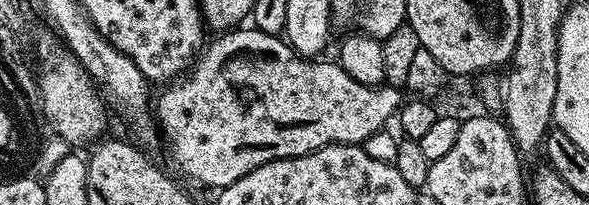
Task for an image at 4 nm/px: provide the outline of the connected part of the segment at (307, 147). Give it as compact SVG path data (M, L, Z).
M246 25L241 29L231 29L225 33L219 34L217 36L218 40L215 41L214 44L207 46L205 50L201 52L197 56L196 62L183 74L181 77L173 80L169 85L163 86L161 88L162 96L157 96L156 99L156 123L160 128L160 135L162 131L162 135L164 138L170 142L170 155L174 158L174 163L179 167L180 170L183 171L184 174L187 175L190 179L195 179L198 183L203 183L206 187L214 187L213 189L221 189L227 187L228 185L232 185L232 181L240 181L240 177L244 177L248 173L252 173L252 169L256 169L260 165L268 165L268 161L276 161L277 159L287 159L288 157L296 157L297 155L307 155L308 153L312 153L316 149L320 149L321 147L326 147L329 143L352 143L355 145L365 144L367 141L365 139L370 139L374 134L377 133L378 130L381 129L382 126L385 125L386 122L393 120L395 116L397 116L400 108L403 106L404 98L402 99L403 92L399 90L397 87L391 87L389 85L383 85L380 87L369 87L368 85L360 85L360 81L356 81L352 77L348 77L348 73L344 73L344 69L337 63L318 63L322 61L315 61L310 57L303 57L298 54L297 51L294 50L293 47L290 46L289 43L286 42L285 38L269 35L268 33L264 33L263 31L255 29L253 26Z

